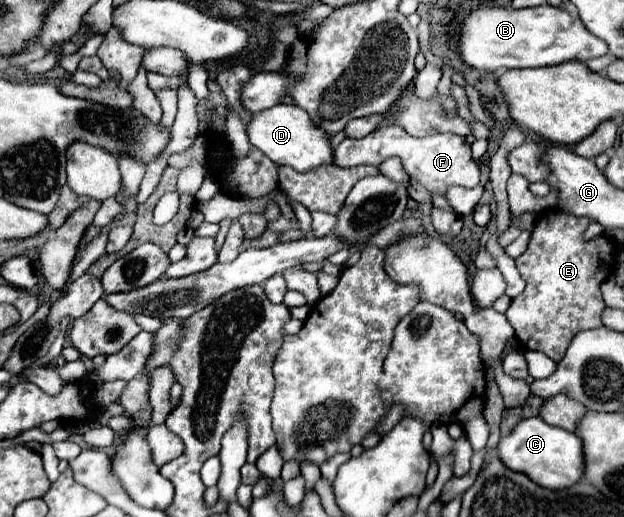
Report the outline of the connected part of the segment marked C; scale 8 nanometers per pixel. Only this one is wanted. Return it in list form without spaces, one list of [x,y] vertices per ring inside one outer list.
[[[541,417],[519,421],[509,435],[501,435],[497,457],[503,461],[503,465],[507,465],[507,469],[515,469],[517,473],[531,477],[531,481],[545,489],[567,489],[583,475],[581,439],[571,431],[545,423]]]

